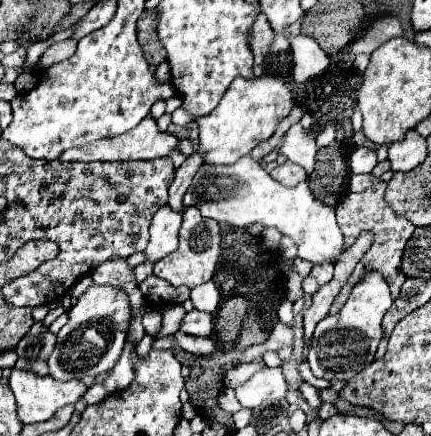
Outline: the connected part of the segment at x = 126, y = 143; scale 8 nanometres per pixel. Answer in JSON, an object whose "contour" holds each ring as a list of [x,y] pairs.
{"contour":[[[144,118],[136,128],[132,128],[132,132],[124,132],[124,136],[112,136],[112,138],[104,138],[104,140],[94,140],[92,144],[86,144],[82,148],[70,148],[68,152],[60,154],[60,160],[64,162],[114,162],[114,160],[152,160],[152,158],[160,158],[160,156],[170,156],[174,160],[174,167],[180,168],[182,162],[186,160],[184,154],[178,152],[178,138],[166,132],[160,132],[156,126],[154,118]]]}

